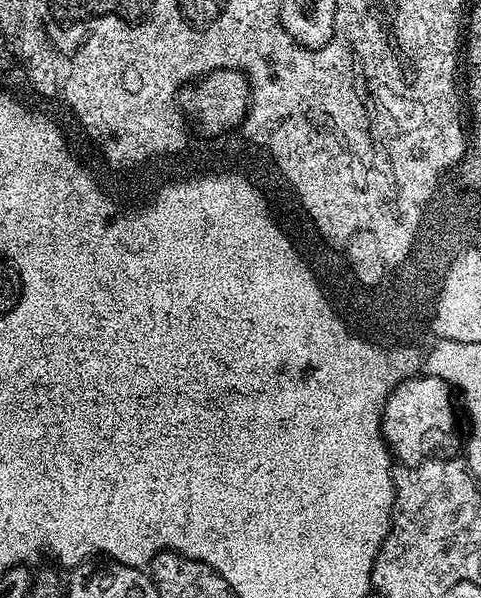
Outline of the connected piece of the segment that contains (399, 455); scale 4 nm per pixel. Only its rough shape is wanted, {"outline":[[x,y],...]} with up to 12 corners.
{"outline":[[414,375],[389,394],[381,435],[398,464],[426,458],[450,426],[451,387]]}

